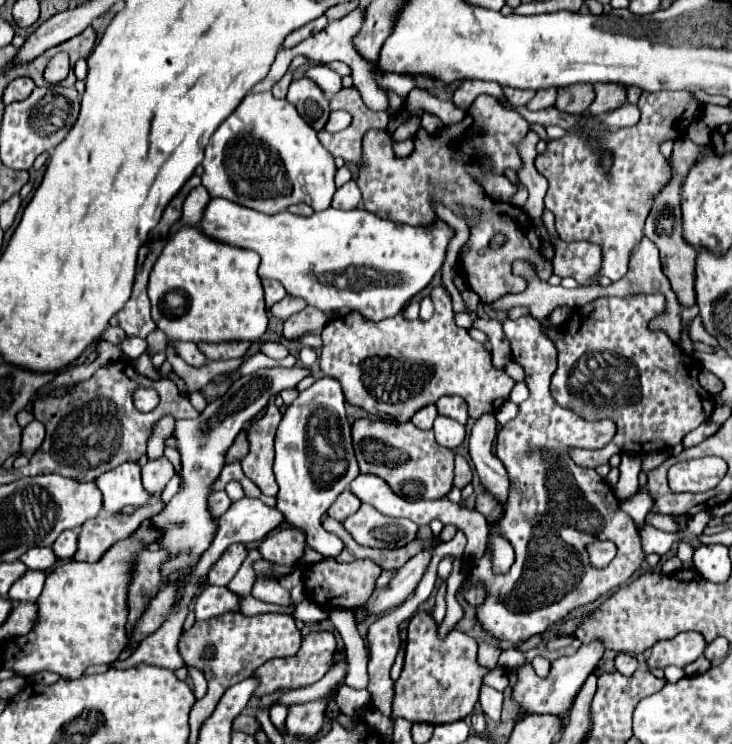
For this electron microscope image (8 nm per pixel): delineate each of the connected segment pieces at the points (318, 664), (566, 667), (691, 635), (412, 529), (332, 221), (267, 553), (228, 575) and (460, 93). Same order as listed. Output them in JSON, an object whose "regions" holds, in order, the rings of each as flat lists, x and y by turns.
{"regions":[[[329,632,309,634,307,638,303,638,301,650,299,650,295,656,269,660,269,662,265,662,261,668,255,670,255,676,261,680,261,686,257,688,255,696,273,694,273,692,279,690,279,688,303,688,303,686,315,684,315,682,321,680,321,678,327,674,327,670,331,668,333,654,335,654,335,638,333,638,333,634,329,634]],[[593,640,589,644,581,644,581,648,573,656,557,658,551,664,551,672,549,672,547,678,539,678,533,672,531,664,521,666,519,668,519,680,517,680,515,688,513,688,515,702,519,704,519,708,523,708,527,712,551,712,555,716,565,718,569,714,569,708,573,704,575,694,579,692,579,688,583,686,587,676,597,668,597,664,603,658,603,654,605,654,605,646,603,646,601,640]],[[681,632,671,640,659,640,651,648,651,654,645,662,649,668,667,668,667,666,685,668,703,654,705,646,707,642,699,632]],[[361,504,361,508,349,516,343,526,357,544,367,548,403,548,413,542,419,532,419,526,411,520,393,520,369,504]],[[213,198,209,202,199,228,215,240,255,250,261,256,259,278,271,278,281,282,287,294,303,298,309,306,315,306,325,314,335,308,351,308,373,322,397,316,397,312,401,312,415,294,429,286,429,282,445,262,449,240,455,236,453,228,449,228,439,218,429,226,409,226,379,218,377,214,365,208,353,210,327,208,323,212,315,212,309,218,295,216,287,210,269,216,221,198]],[[283,528,277,534,263,540,259,546,265,560,287,566,293,566,303,556,303,548,305,548,305,534,297,528]],[[233,544,231,548,227,548,225,554,221,556,221,560,211,568,209,584,227,586,231,582,231,578,237,574,237,570,245,558,247,558,247,548,243,544]],[[465,80,465,82,461,82,461,86,453,94,453,104,461,110,467,110,469,104,481,94,491,94,495,98,501,98,507,104,507,100,501,92,501,86,497,82,487,82,487,80]]]}

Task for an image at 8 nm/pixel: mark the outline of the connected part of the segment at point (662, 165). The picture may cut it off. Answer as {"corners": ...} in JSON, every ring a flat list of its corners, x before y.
{"corners":[[661,90,661,92,643,92,639,100,639,110,641,110,641,120,623,130,597,130,597,148,609,148,613,152,613,168,611,174,605,174,599,160,597,160,597,150,595,148,595,138,593,130,581,130,581,132,571,132,565,134,559,140,551,140,547,144,547,152,543,156,537,156,535,166,537,170,547,178,549,190,545,196,545,208,549,208,555,214,555,230,565,242,593,242,601,246,603,252,603,262,599,268,599,274,593,278,591,284,597,284,599,278,607,276,611,282,621,280,627,274,627,264,629,264,629,252,633,246,643,238,643,224,645,218,651,210,651,204,659,190,669,182,669,164,665,162,663,154,659,152,659,144,663,140,677,140,679,136,685,134,687,126,691,124,699,112,701,104,697,104,689,92,685,90]]}

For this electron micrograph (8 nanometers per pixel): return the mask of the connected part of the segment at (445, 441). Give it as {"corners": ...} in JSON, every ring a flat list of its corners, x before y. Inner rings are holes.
{"corners":[[445,416,435,418,433,432,435,432,437,444,441,444,445,448,457,448,465,438,465,428,461,424,457,424,455,420,445,418]]}

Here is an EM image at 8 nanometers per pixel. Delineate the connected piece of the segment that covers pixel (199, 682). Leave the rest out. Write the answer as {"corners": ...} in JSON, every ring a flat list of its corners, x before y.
{"corners":[[185,667,188,669,191,682,193,682,193,688,195,688,195,698,203,698,205,692,207,692,207,680,205,680,205,676,196,668]]}

